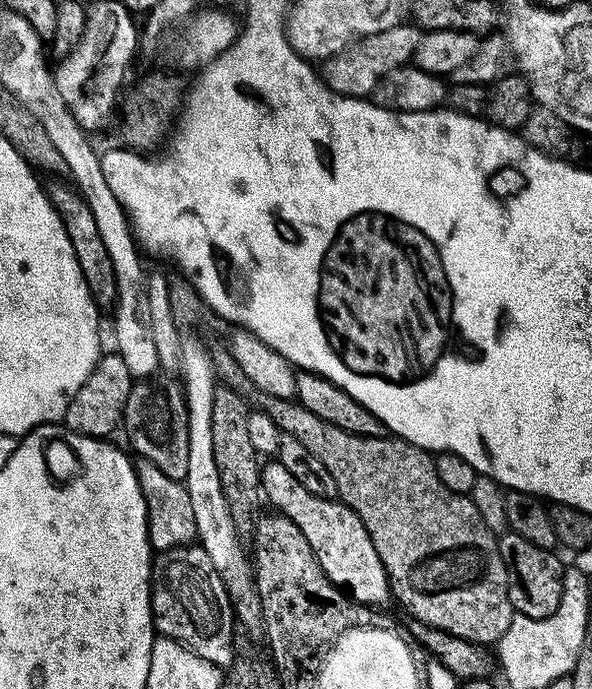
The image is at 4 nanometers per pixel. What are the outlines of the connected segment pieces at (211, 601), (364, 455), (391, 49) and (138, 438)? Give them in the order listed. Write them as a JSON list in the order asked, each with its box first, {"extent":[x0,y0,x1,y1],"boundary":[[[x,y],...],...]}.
[{"extent":[152,543,238,670],"boundary":[[[199,543],[184,544],[180,548],[155,553],[152,562],[152,627],[159,635],[186,646],[186,650],[198,654],[198,658],[206,658],[206,662],[215,668],[227,670],[238,656],[238,651],[232,645],[232,624],[234,613],[226,586],[222,586],[222,578],[218,578],[218,570],[214,570],[210,554],[206,554]]]},{"extent":[258,396,514,646],"boundary":[[[260,396],[258,402],[260,402],[258,404],[259,411],[270,414],[270,418],[274,418],[274,422],[280,427],[283,435],[298,438],[298,442],[302,442],[302,446],[306,446],[306,450],[310,450],[310,454],[314,454],[314,458],[318,458],[318,462],[322,462],[322,466],[326,466],[326,471],[334,477],[336,495],[340,503],[345,504],[350,510],[354,510],[354,514],[358,514],[358,518],[362,518],[362,526],[366,526],[366,534],[370,534],[370,542],[374,542],[374,550],[378,550],[378,558],[382,558],[382,566],[388,575],[391,599],[397,600],[409,612],[407,615],[411,619],[422,622],[431,628],[442,630],[454,638],[460,638],[471,644],[492,646],[506,634],[507,627],[510,626],[514,615],[514,609],[508,597],[508,575],[506,566],[502,562],[497,533],[491,532],[486,526],[486,522],[482,522],[482,514],[478,514],[478,506],[474,506],[471,495],[454,494],[450,490],[446,490],[446,486],[442,486],[442,482],[438,479],[435,459],[425,449],[391,434],[382,438],[366,438],[358,434],[350,434],[350,430],[342,430],[339,426],[334,426],[330,422],[318,418],[318,414],[310,414],[310,410],[306,410],[306,406],[302,406],[296,400]]]},{"extent":[331,22,421,97],"boundary":[[[405,22],[394,26],[394,30],[382,30],[382,34],[372,34],[354,42],[331,61],[331,83],[336,91],[347,92],[349,96],[375,97],[374,94],[379,90],[380,83],[384,79],[387,81],[389,78],[395,77],[396,73],[411,61],[412,55],[418,50],[421,35],[419,27]]]},{"extent":[122,374,190,481],"boundary":[[[153,374],[133,383],[126,398],[122,432],[128,435],[133,448],[131,451],[139,459],[154,462],[154,466],[158,466],[166,478],[184,481],[190,466],[188,408],[184,404],[183,387],[175,375]]]}]

